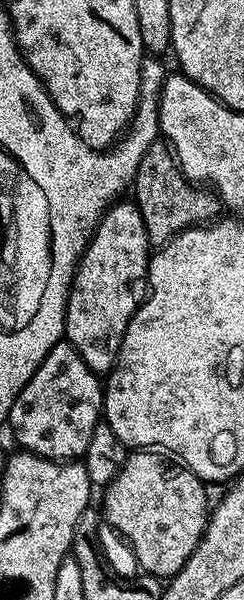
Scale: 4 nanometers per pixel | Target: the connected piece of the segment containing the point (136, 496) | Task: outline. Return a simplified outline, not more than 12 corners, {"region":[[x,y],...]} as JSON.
{"region":[[137,449],[104,488],[103,519],[142,572],[168,581],[209,524],[206,484]]}

